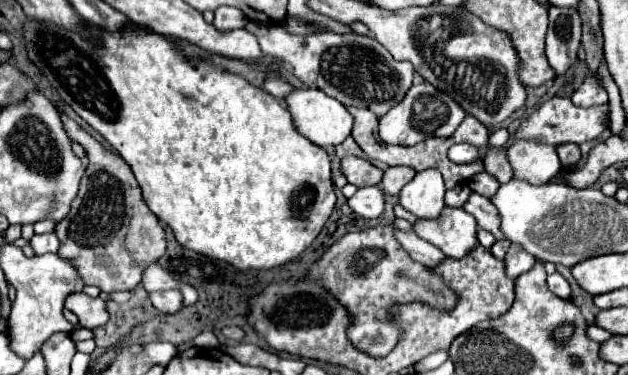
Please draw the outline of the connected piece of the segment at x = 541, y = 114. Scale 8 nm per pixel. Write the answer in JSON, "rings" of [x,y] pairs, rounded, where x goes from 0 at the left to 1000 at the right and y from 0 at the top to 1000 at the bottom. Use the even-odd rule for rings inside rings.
{"rings":[[[881,259],[852,291],[826,339],[826,349],[811,371],[814,387],[820,371],[855,371],[877,387],[893,381],[932,381],[951,371],[967,344],[970,317],[970,280],[947,280],[947,285],[919,285],[906,259]]]}

